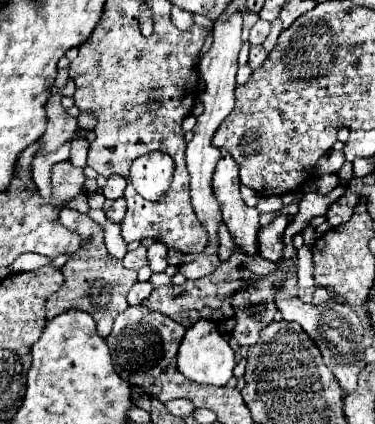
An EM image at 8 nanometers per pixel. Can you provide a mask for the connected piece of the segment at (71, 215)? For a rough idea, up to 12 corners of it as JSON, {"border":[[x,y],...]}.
{"border":[[64,209],[82,247],[62,267],[46,317],[80,307],[108,337],[138,281],[108,255],[104,229]]}

